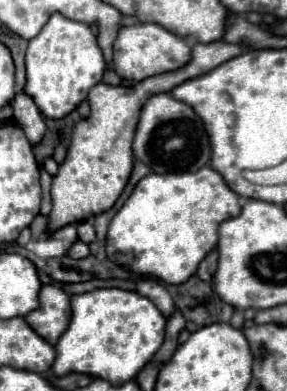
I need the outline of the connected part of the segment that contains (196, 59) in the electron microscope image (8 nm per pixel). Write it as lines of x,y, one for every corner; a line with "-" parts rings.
213,41
213,43
195,43
191,49
189,65
181,69
159,73
147,77
133,87
113,87
107,83
99,83
89,91
89,105
91,115
85,121
79,121
71,135
71,147
67,151
65,161
59,165
59,173
53,177
51,197
53,197
53,211
49,215
49,229
55,231
69,223
79,223
89,219
91,215
103,213
113,207
117,197
121,195
131,169
133,169
133,135
137,127
137,117
141,107
153,93
167,93
173,87
181,85
187,79
199,77
221,63
245,53
245,45
233,45
227,41

